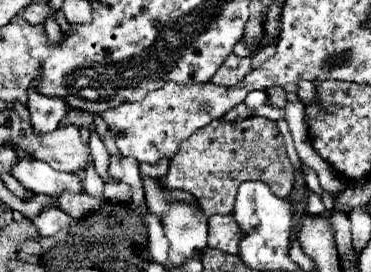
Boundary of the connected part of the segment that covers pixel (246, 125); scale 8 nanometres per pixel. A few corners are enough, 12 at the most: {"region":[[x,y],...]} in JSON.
{"region":[[212,120],[170,160],[166,190],[230,214],[244,180],[278,198],[294,168],[276,122]]}

